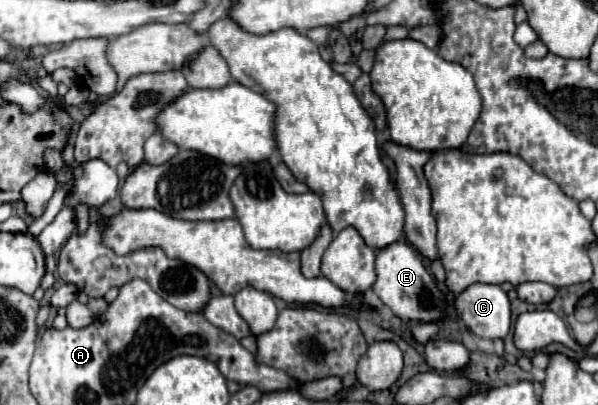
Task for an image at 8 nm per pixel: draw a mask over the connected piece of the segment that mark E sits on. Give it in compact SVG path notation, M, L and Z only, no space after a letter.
M398 241L390 247L384 247L376 255L376 283L374 293L382 299L384 305L392 309L396 317L402 321L416 321L416 323L442 323L446 319L446 295L438 289L436 279L430 275L424 261L416 255L416 251L406 243Z

